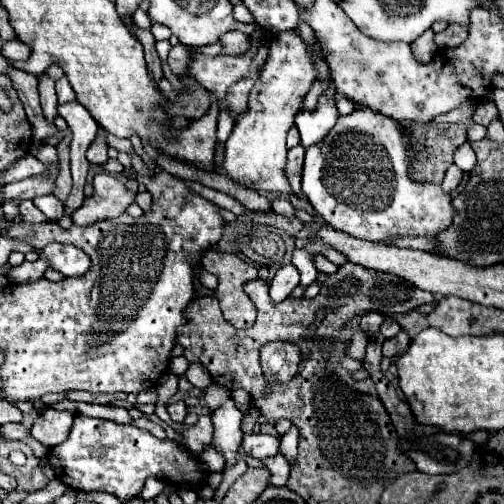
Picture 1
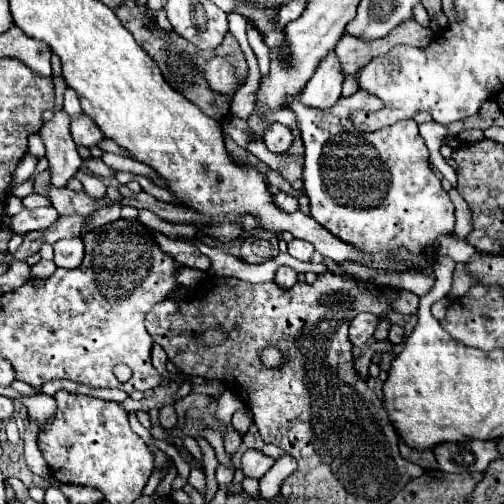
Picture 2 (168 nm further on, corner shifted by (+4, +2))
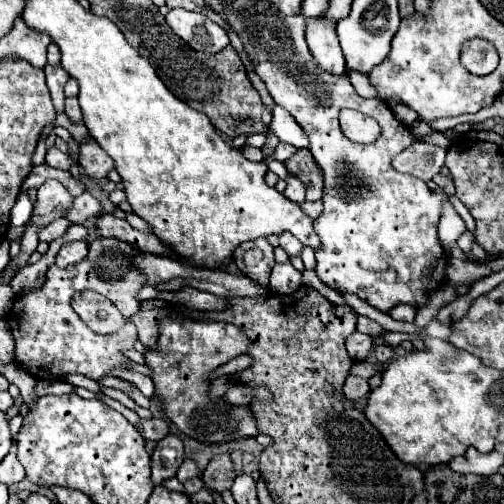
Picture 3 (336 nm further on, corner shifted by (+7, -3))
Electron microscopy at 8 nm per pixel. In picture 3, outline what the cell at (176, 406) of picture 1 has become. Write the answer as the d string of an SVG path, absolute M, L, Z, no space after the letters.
M151 418L151 420L141 420L137 430L141 432L143 438L159 442L169 434L169 424L165 420L161 420L161 418Z

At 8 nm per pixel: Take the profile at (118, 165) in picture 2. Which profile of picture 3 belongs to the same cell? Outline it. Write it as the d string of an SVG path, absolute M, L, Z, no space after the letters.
M93 140L81 144L79 164L91 178L107 178L107 174L115 168L109 154L101 146L97 146Z

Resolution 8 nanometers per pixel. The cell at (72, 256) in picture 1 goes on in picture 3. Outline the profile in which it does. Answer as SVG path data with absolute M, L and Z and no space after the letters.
M81 240L81 242L69 242L69 244L65 244L59 250L59 254L55 258L55 264L59 268L67 268L71 264L81 262L85 256L87 256L87 242L85 240Z

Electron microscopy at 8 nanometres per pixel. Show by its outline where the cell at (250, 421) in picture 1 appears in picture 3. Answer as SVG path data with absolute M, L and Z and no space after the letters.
M217 454L211 462L209 462L209 466L205 468L205 472L203 472L203 482L209 486L209 488L213 488L215 492L223 492L223 490L227 490L231 484L233 484L233 480L235 480L235 470L233 470L233 462L231 462L231 456L229 454Z

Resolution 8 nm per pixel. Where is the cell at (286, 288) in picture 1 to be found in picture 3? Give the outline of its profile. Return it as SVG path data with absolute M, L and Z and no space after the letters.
M289 262L287 264L275 264L271 272L269 288L277 294L293 294L301 286L301 272L295 270Z

